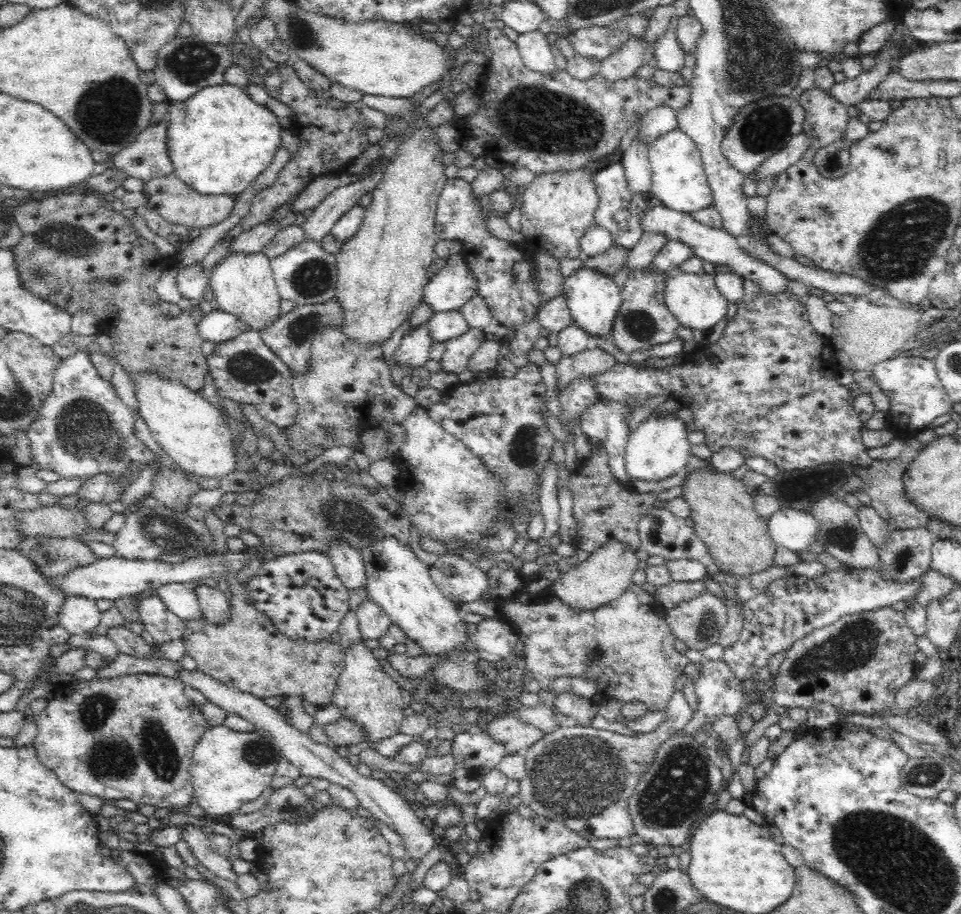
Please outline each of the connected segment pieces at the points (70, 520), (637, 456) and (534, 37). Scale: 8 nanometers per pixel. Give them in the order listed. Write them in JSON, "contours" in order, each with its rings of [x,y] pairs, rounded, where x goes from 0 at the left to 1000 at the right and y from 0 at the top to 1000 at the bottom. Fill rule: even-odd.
{"contours":[[[[65,551],[48,553],[37,559],[19,559],[18,569],[24,585],[34,589],[40,585],[49,588],[71,589],[83,592],[92,581],[98,582],[108,578],[98,578],[89,569],[85,559],[86,554],[69,555]]],[[[697,447],[689,453],[682,450],[657,472],[651,485],[650,509],[659,528],[668,525],[691,525],[701,521],[707,514],[713,513],[717,497],[720,496],[714,462],[706,456],[706,450]]],[[[561,32],[540,37],[536,47],[545,71],[552,77],[570,80],[579,75],[570,40]]]]}

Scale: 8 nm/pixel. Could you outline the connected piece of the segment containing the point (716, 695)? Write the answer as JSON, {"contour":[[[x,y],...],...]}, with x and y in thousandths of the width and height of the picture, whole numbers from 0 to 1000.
{"contour":[[[732,721],[729,724],[728,740],[721,748],[723,751],[723,760],[725,768],[725,777],[722,777],[719,788],[711,796],[712,801],[722,803],[724,806],[729,806],[729,794],[733,790],[739,790],[742,792],[743,788],[747,788],[749,783],[755,783],[755,781],[766,782],[774,770],[774,760],[772,756],[772,744],[766,742],[763,735],[759,732],[759,729],[751,723],[739,723]]]}

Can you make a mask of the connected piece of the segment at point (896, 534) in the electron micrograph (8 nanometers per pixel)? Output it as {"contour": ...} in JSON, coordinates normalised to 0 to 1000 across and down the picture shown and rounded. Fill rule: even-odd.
{"contour":[[[963,577],[931,579],[920,600],[914,600],[920,635],[949,635],[969,623],[972,588]]]}

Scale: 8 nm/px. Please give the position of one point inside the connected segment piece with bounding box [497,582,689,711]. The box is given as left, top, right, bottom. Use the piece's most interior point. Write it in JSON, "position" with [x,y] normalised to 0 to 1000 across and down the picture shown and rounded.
{"position":[655,710]}

